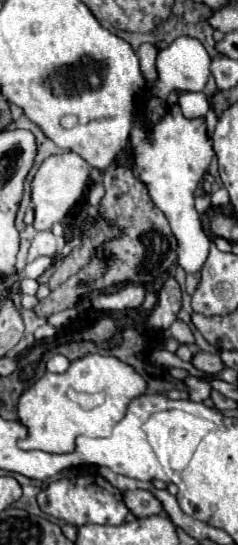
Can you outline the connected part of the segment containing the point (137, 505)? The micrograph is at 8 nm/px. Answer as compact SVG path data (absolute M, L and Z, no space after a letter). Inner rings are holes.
M126 491L124 493L124 503L126 507L136 515L136 517L148 517L148 515L158 515L162 511L162 503L154 497L152 491Z

